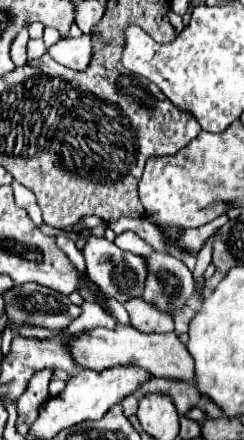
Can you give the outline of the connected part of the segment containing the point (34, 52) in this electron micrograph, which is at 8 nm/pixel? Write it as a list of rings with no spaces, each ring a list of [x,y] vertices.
[[[41,38],[30,39],[27,46],[28,60],[33,60],[41,57],[45,54],[47,48]]]

